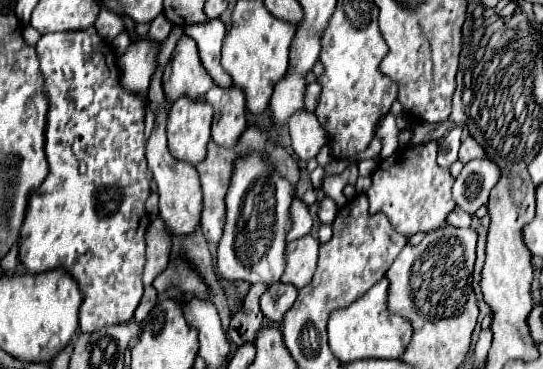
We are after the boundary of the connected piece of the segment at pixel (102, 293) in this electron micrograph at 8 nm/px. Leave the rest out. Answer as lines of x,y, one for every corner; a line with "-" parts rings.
94,28
44,34
36,44
36,54
50,100
46,124
46,158
50,174
30,196
20,230
18,258
30,274
46,272
58,266
70,270
84,298
80,308
80,332
94,332
102,326
132,320
144,292
144,234
148,228
144,202
150,196
152,182
144,158
144,106
138,98
130,98
130,94
118,86
116,54

